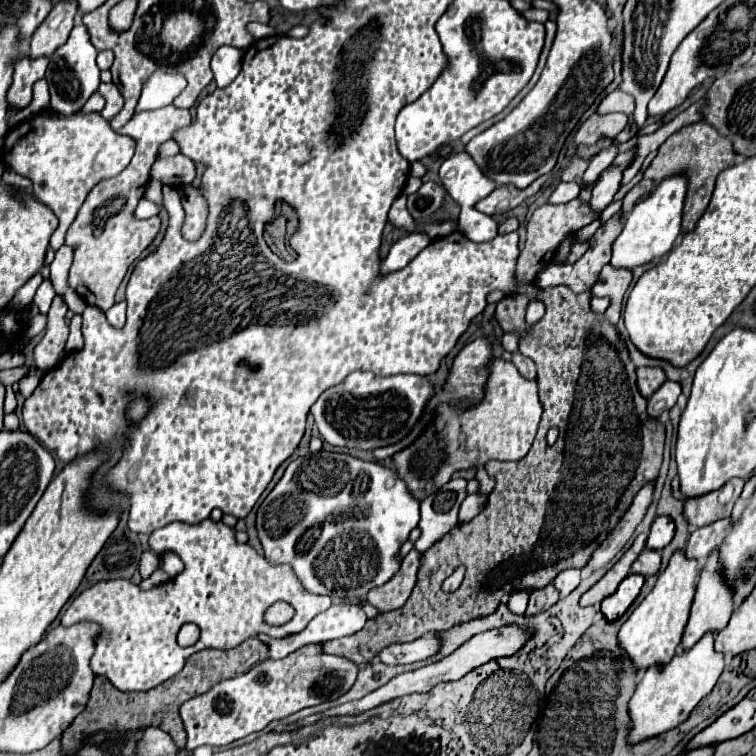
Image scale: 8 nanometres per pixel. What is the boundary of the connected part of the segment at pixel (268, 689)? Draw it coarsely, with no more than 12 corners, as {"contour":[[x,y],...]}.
{"contour":[[310,644],[180,706],[186,748],[226,746],[350,690]]}

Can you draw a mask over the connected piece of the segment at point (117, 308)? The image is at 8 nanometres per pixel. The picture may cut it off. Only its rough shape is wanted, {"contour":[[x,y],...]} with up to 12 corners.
{"contour":[[126,302],[116,304],[106,312],[112,326],[122,328],[126,322]]}

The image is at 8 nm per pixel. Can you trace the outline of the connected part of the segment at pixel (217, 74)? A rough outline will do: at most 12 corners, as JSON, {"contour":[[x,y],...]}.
{"contour":[[220,46],[212,72],[220,88],[238,76],[242,52]]}

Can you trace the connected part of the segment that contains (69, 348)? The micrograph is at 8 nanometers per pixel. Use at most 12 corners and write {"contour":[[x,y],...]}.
{"contour":[[82,314],[70,320],[70,336],[66,352],[80,350],[82,340]]}

